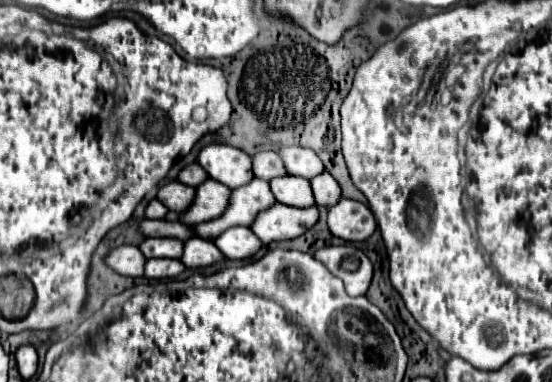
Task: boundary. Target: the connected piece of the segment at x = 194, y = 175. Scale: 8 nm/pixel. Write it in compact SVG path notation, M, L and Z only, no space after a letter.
M192 163L192 165L184 167L184 169L180 171L180 175L178 175L178 181L180 181L180 183L186 183L186 185L190 185L190 187L196 187L196 185L200 185L200 183L206 181L206 179L208 179L208 173L206 173L198 163Z

